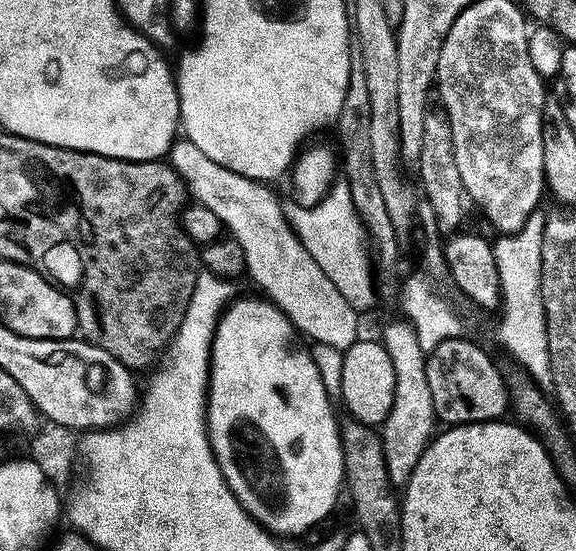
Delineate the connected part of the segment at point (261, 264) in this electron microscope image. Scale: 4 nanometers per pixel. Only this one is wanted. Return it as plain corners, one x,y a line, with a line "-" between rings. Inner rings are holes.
184,137
172,145
169,163
178,171
194,202
215,213
222,226
230,229
232,240
242,247
246,274
266,292
266,298
282,310
300,334
305,333
338,351
350,348
358,340
358,310
341,295
300,243
286,218
284,206
281,207
268,184
221,167

